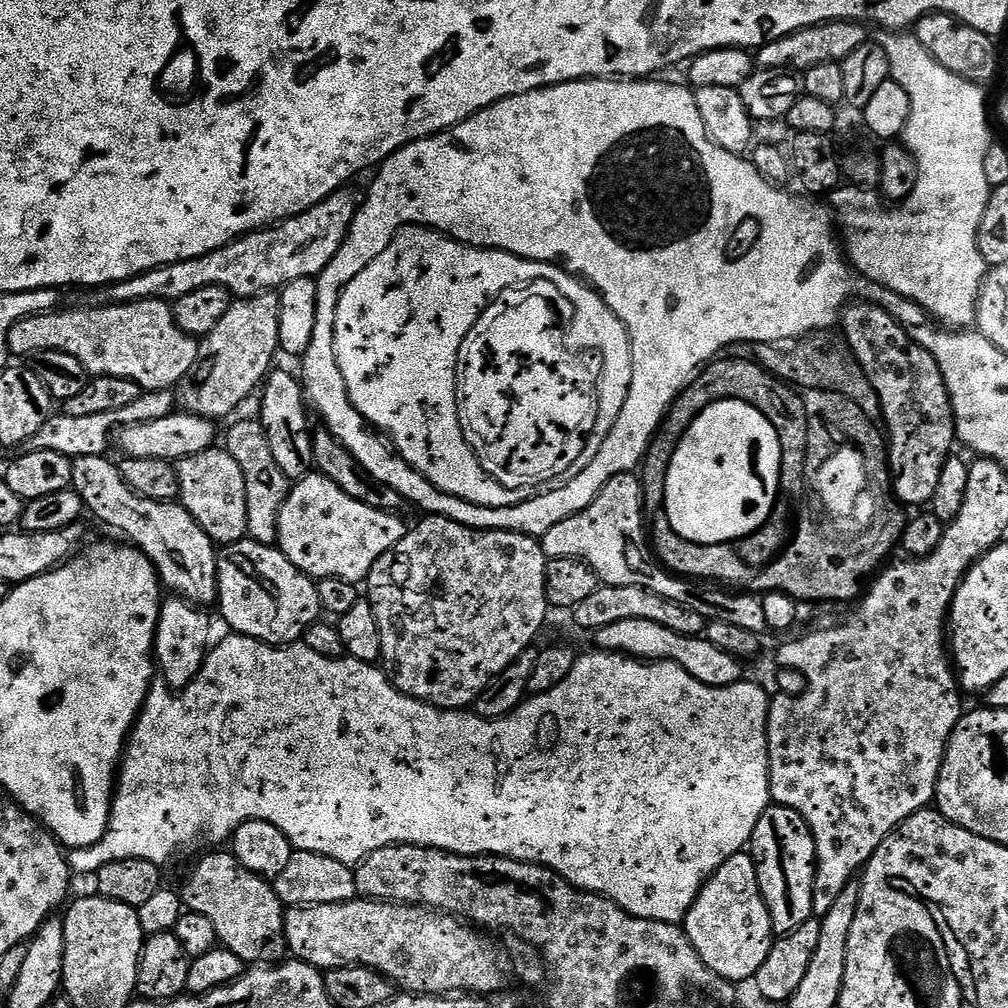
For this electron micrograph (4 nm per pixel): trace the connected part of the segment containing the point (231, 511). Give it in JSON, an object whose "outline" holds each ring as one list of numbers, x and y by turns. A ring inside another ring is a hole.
{"outline":[[223,447,207,448,202,454,191,456,176,464,180,475,179,503,210,534,218,546,236,544,248,536,248,503,246,502,246,478,242,466]]}

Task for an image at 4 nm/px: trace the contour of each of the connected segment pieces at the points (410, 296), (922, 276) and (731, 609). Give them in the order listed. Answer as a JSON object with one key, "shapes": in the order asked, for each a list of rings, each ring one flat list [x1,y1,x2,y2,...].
{"shapes":[[[408,226,397,232,386,250,382,250,382,254,378,254,378,258,374,258,374,262,370,262,370,266,366,266,366,270,362,270,362,274,358,274,350,286,346,286,334,318,334,358,338,358,338,370,342,370,342,378,346,378,346,390,358,414,362,414,373,428,385,433,400,451,400,457,410,462,410,466,414,466,414,470,418,470,427,480,434,482,438,490,478,506,505,508,526,502,541,492,502,490,502,484,484,476,484,472,478,468,480,452,466,438,461,415,462,348,468,344,482,318,492,310,494,294,512,282,520,282,520,278,534,276,556,280,556,284,572,298,574,314,568,324,576,322,576,342,580,344,582,338,590,338,590,342,594,342,594,350,582,356,596,358,598,402,602,404,598,406,598,422,594,422,594,430,590,433,590,446,584,458,576,462,577,476,586,470,586,466,590,466,614,422,622,414,632,381,632,343,626,326,610,310,603,296,583,279,555,264,523,260,520,256,494,248,473,248,431,228]],[[888,30,883,35,878,43,886,50,886,58,890,58,891,79,898,81,902,90,910,94,910,118,902,143,914,154,918,182,906,199,889,207,892,208,889,212,883,208,885,205,879,195,871,196,871,191,856,186,837,187,831,193,830,208,842,229,846,255,853,269,865,276,865,281,875,282,881,288,894,290,894,294,902,294,902,298,913,300,943,327,968,330,975,325,980,288,990,267,978,250,978,222,982,222,990,191,984,166,986,150,994,143,994,136,988,129,990,108,984,105,984,92,980,89,983,87,979,83,952,73,942,62,936,61,915,34]],[[627,472,618,474,602,486,598,498,578,514,558,522,546,530,542,547,549,560,574,558,586,562,596,571,601,581,610,586,642,586,670,602,678,602,690,610,698,610,706,622,730,622,742,630,763,633,764,601,756,596,731,596,720,586,693,582,668,571,652,550,649,533,644,532,644,492,640,489,639,475]]]}

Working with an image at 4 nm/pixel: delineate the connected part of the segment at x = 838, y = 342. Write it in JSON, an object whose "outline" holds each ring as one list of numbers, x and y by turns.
{"outline":[[839,331,809,332,799,340,779,340,773,344,758,344,755,345,754,356,759,365,771,376,783,380,789,386,795,386,797,389,800,387,800,390,813,388,842,394,842,398,850,398,854,406,862,406,862,410,871,420,879,421,884,415,878,390,874,390,870,378,866,378,858,358,854,358,848,341]]}

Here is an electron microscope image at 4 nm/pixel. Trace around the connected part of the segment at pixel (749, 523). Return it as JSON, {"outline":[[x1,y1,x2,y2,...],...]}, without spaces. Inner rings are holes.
{"outline":[[718,402,702,410,702,414,698,414,689,426,676,452,671,453,668,462,662,512,674,531,695,544,731,545,767,525,781,495,781,439,781,433,773,432,768,424,764,424,764,420,760,420,760,416,756,416,756,412,752,412,752,408,744,408,744,404]]}

